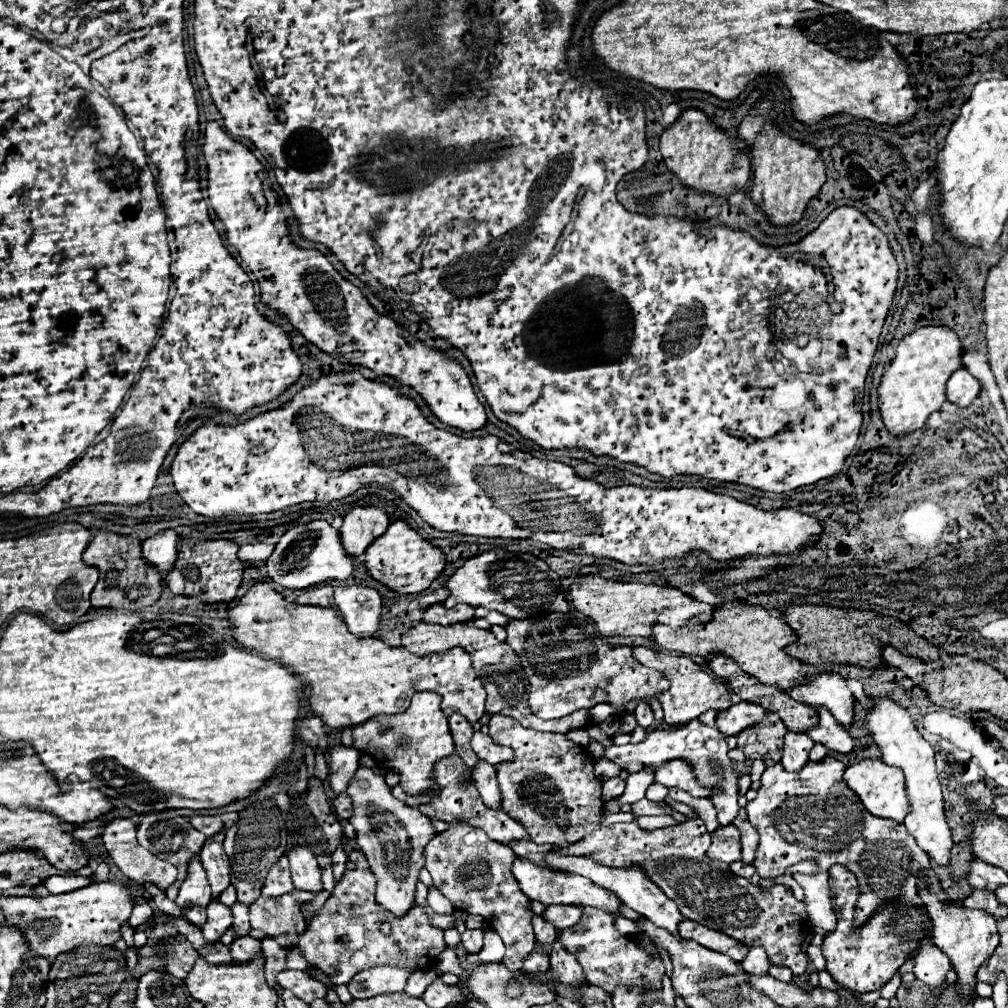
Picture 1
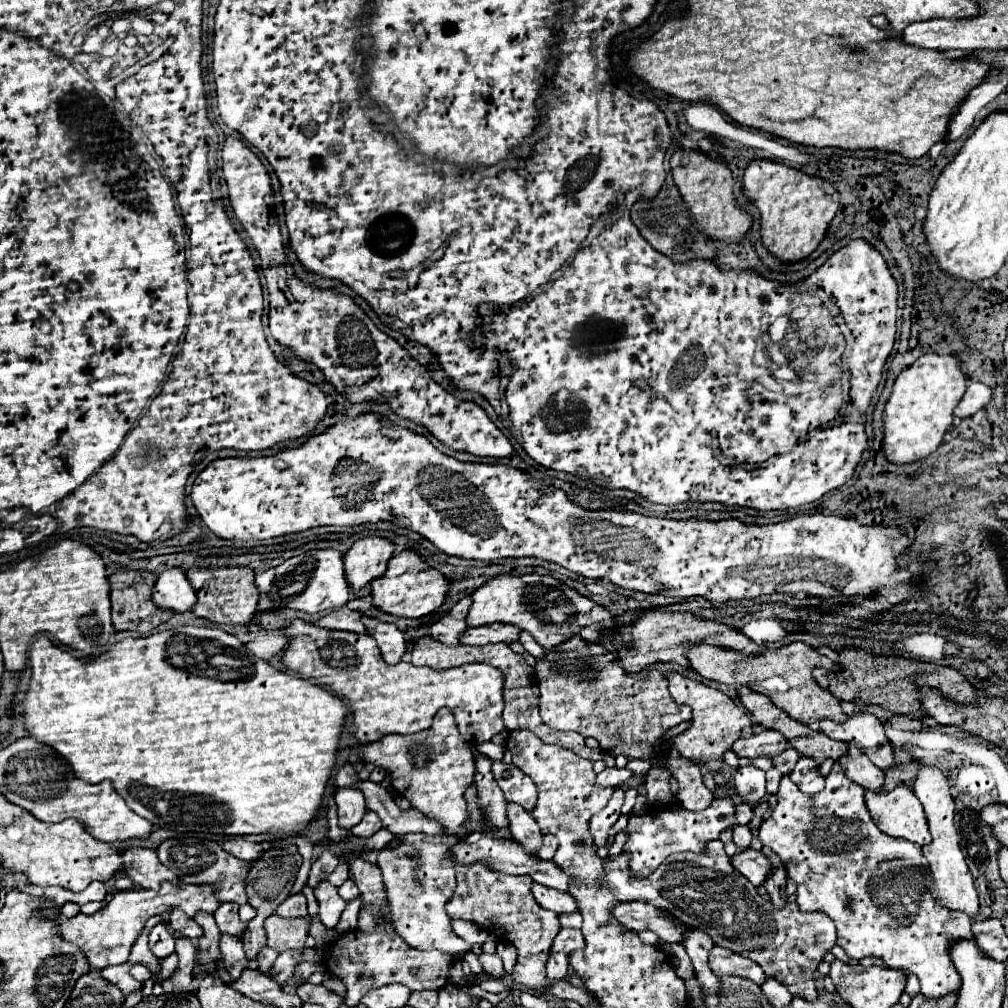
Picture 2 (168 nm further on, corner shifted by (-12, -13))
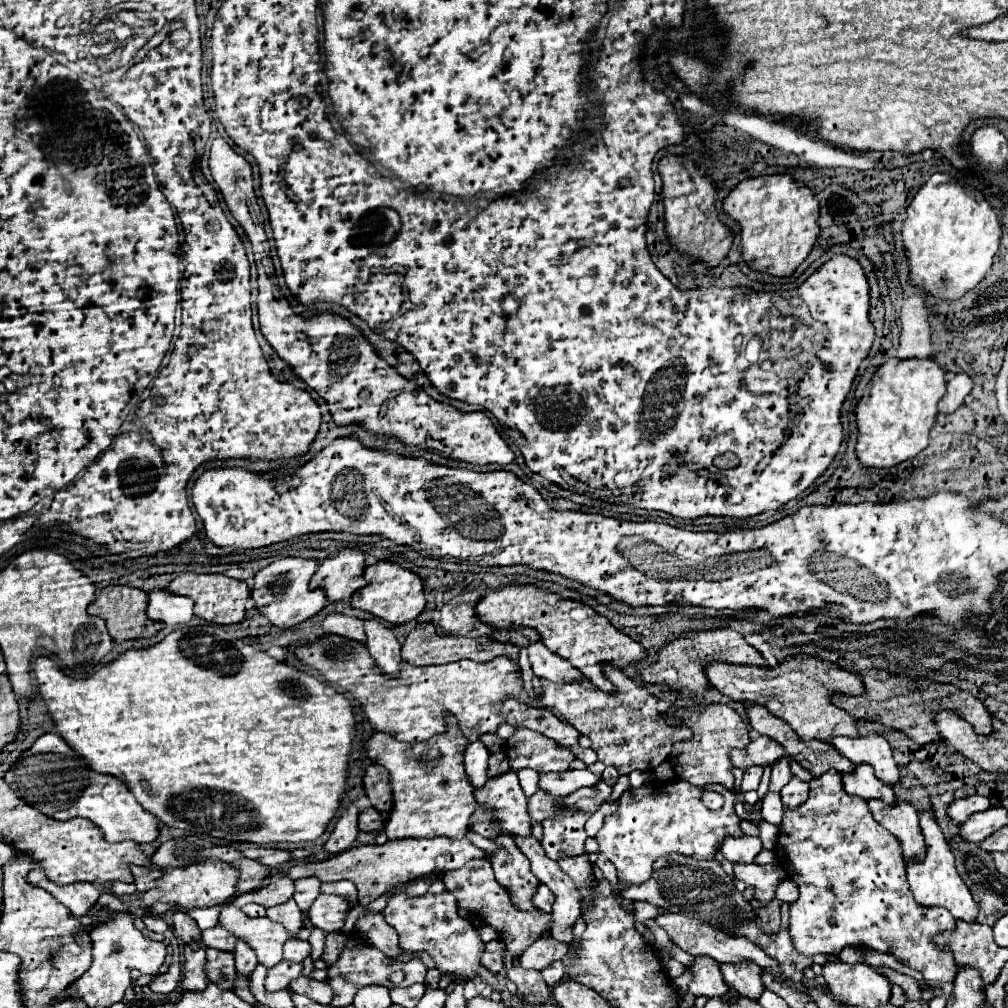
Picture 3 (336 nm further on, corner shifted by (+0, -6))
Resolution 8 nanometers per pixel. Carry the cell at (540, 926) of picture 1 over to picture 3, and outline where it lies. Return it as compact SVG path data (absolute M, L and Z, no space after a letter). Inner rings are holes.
M556 961L550 967L542 969L542 977L544 977L546 985L550 985L550 987L554 987L556 983L560 983L564 979L564 973L566 973L566 965L562 961Z

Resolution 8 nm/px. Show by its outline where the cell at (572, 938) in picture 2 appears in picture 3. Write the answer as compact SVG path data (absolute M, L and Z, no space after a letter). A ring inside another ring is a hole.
M540 937L536 939L522 955L520 955L520 965L524 969L536 969L536 971L542 971L544 967L552 965L554 961L560 961L564 959L568 953L568 945L564 943L558 943L556 939L548 937Z

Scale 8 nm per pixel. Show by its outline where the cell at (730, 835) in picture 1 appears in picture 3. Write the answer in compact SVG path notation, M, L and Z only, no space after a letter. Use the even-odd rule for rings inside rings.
M776 863L770 865L734 865L734 873L738 881L744 881L748 887L754 889L754 899L766 907L776 893L776 887L788 879L788 873L778 867Z

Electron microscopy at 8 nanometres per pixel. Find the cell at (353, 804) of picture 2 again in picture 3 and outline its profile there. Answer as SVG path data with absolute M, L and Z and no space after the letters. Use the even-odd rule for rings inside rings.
M350 805L336 821L336 829L332 831L328 843L324 845L324 851L330 855L338 855L342 851L348 851L358 835L358 809Z

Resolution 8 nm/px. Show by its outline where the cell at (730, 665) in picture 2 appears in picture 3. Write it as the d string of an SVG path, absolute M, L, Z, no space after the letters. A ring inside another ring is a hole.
M800 655L782 661L776 669L762 669L762 667L748 667L748 665L730 665L730 663L710 663L706 667L706 677L710 685L716 687L720 693L728 695L734 701L746 705L762 705L772 715L784 719L796 735L802 739L820 739L830 741L832 737L856 737L858 727L856 719L850 717L844 709L832 703L832 695L862 695L864 685L862 679L850 671L838 669L832 663L820 661L816 657Z

